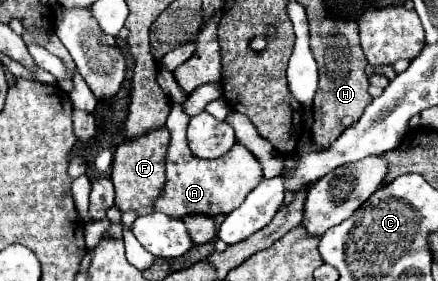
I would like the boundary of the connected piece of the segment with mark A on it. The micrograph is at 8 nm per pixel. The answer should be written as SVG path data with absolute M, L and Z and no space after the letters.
M173 102L171 114L165 124L165 128L171 134L169 148L167 148L167 162L165 162L167 180L161 190L161 196L157 196L153 204L153 212L163 212L177 220L189 214L205 214L205 216L229 214L231 210L241 206L245 196L263 180L261 166L255 160L255 156L241 144L235 144L231 152L215 160L201 160L193 156L187 146L187 136L185 136L187 124L189 124L189 116L185 114L183 104Z

